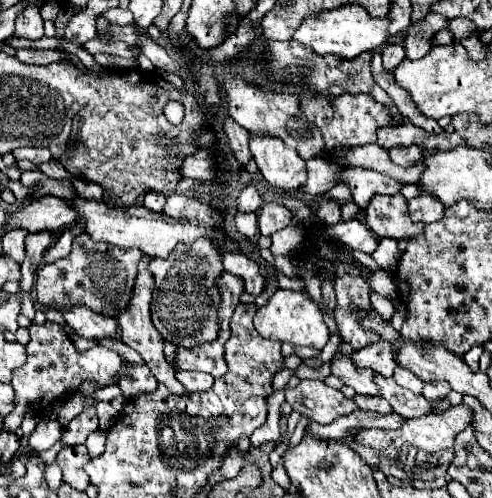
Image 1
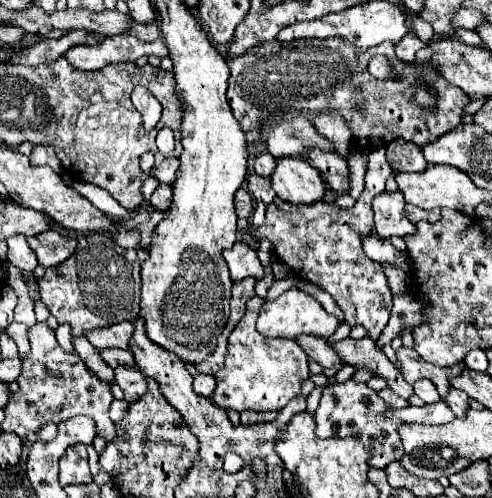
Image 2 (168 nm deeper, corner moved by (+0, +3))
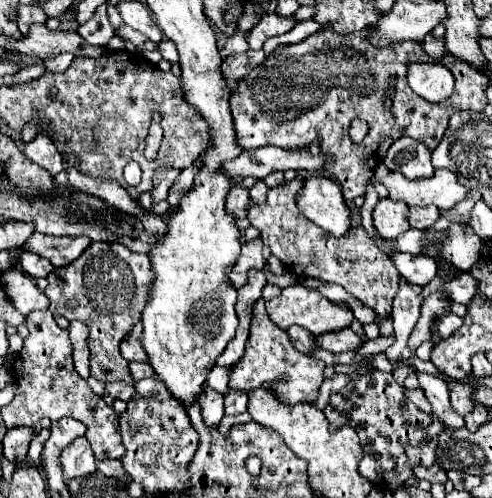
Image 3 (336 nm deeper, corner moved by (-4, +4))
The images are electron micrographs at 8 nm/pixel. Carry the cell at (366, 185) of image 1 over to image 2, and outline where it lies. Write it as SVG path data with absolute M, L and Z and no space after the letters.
M309 148L303 158L307 158L311 166L323 172L323 178L327 180L329 188L333 188L339 194L349 190L349 168L345 158L341 158L335 152L323 152L319 148Z

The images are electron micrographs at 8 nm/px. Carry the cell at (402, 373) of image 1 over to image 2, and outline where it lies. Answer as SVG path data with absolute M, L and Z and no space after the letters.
M417 380L417 382L413 384L413 388L415 388L415 394L417 394L425 404L433 404L433 402L439 402L439 400L441 400L441 396L439 396L435 384L431 384L431 380Z

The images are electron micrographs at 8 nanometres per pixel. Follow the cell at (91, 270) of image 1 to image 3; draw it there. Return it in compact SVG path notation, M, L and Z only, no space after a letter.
M93 241L71 265L53 269L47 275L49 285L45 295L51 301L49 311L65 319L79 319L89 327L89 361L95 379L103 383L125 381L133 385L127 361L119 353L119 343L141 319L151 279L149 255L133 253L119 243L107 241Z

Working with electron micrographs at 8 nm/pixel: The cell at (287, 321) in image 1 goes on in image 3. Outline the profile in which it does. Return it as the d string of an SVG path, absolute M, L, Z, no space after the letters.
M299 283L285 287L279 297L269 299L267 301L267 313L269 313L269 319L281 329L287 329L291 325L299 325L299 327L311 331L313 335L339 331L343 327L349 327L353 321L353 313L347 307L339 307L337 303L331 303L327 297L323 297L317 291L307 289Z

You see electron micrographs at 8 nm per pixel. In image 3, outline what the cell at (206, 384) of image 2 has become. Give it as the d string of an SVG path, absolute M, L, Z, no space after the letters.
M205 387L203 395L199 397L199 405L201 405L203 417L209 425L215 425L215 423L221 421L221 417L223 417L223 397L215 389Z

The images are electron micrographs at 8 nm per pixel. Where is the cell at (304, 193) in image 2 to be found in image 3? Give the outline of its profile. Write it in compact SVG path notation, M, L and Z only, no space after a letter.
M311 175L303 179L303 187L295 197L299 211L333 235L343 235L349 225L349 209L335 179L327 175Z

